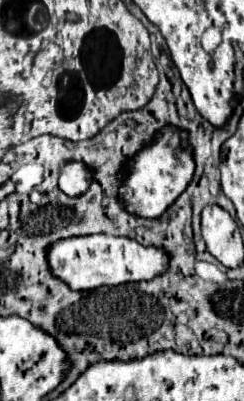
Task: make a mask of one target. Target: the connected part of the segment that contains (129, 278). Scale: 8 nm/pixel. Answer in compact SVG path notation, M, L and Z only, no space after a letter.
M94 234L57 240L47 248L47 264L51 274L55 278L63 280L71 290L95 290L99 286L117 286L125 282L141 282L141 280L151 280L157 274L163 274L167 270L167 254L161 248L145 248L137 240L131 238L115 238L115 236L105 234Z

